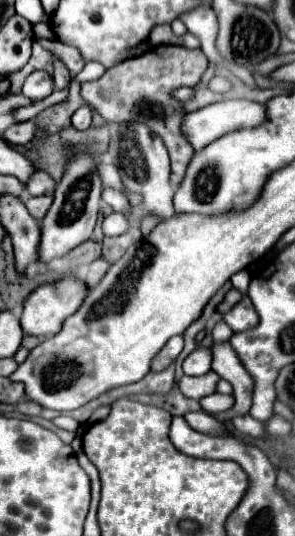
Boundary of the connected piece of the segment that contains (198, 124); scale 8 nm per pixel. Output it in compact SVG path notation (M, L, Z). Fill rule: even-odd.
M223 100L223 102L209 104L201 110L189 112L183 120L185 124L183 134L197 150L231 130L255 128L265 120L267 120L267 110L259 102Z

